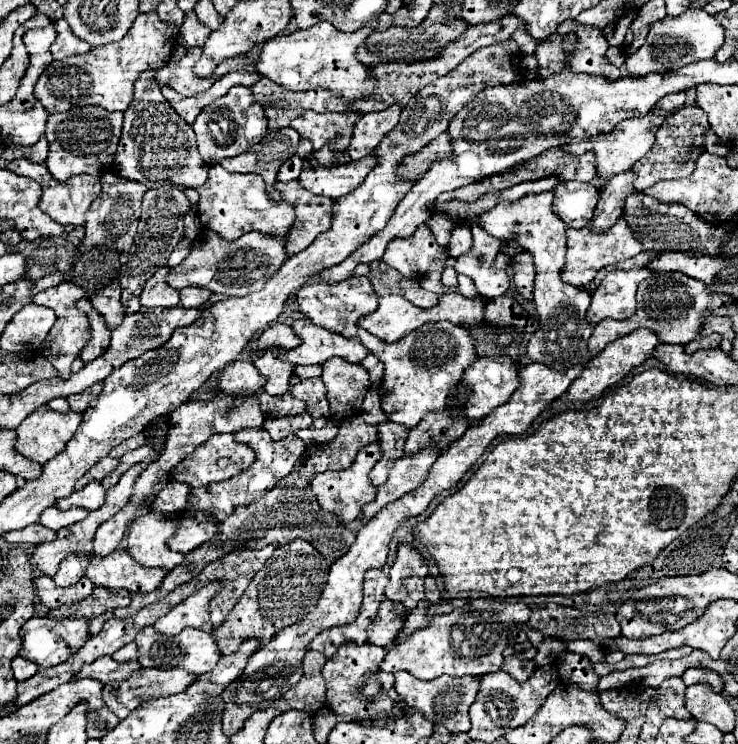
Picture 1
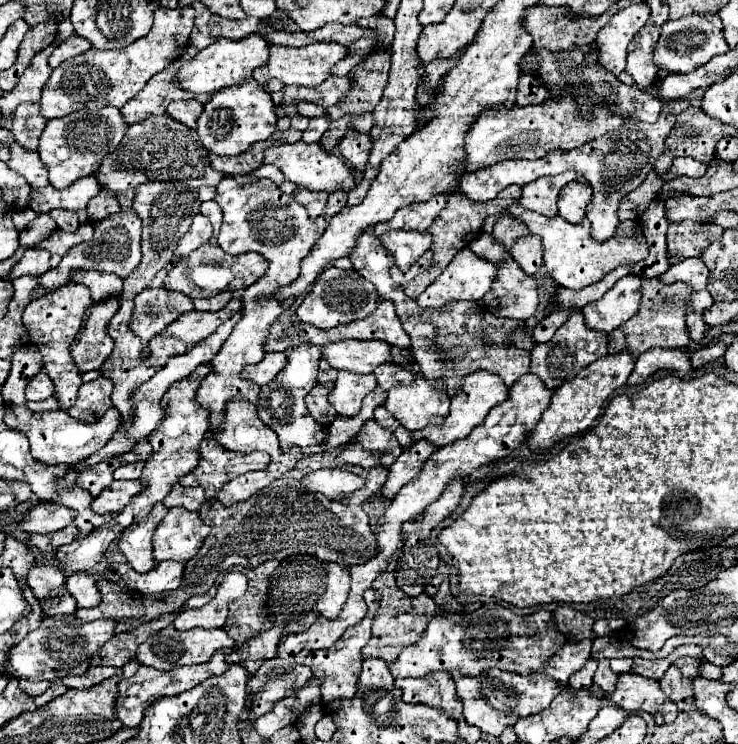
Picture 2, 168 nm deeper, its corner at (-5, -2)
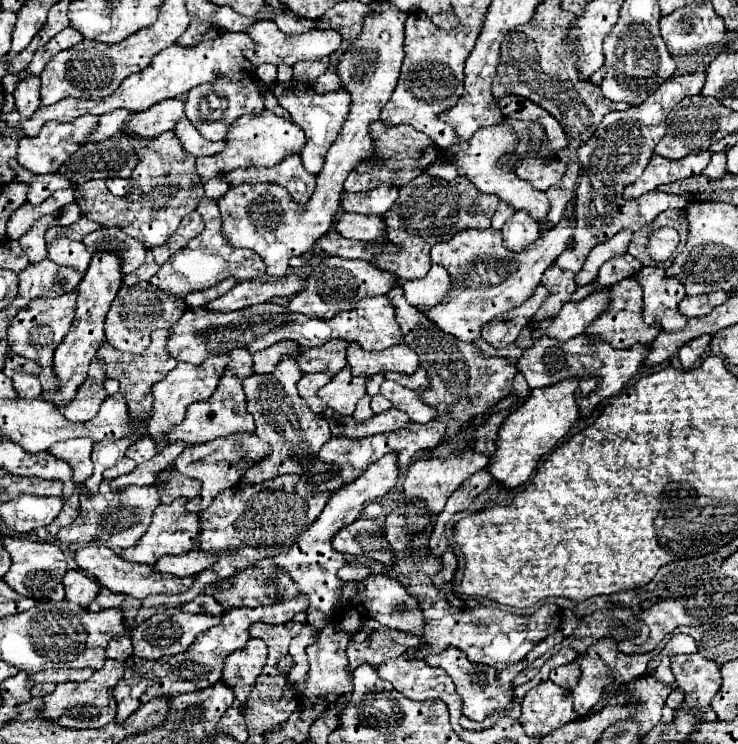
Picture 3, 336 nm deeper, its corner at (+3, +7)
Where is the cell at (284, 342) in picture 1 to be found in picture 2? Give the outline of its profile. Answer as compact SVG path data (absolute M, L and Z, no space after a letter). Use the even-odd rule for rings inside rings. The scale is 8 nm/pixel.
M303 343L302 347L287 350L288 362L286 366L278 373L278 377L274 381L270 381L268 385L264 385L260 389L258 415L266 425L270 425L276 431L282 451L288 451L290 447L298 445L298 447L302 447L304 455L312 455L312 453L322 453L324 451L320 447L320 443L326 439L328 429L314 421L314 417L310 415L310 411L304 403L304 395L316 383L322 353L321 347L316 345Z

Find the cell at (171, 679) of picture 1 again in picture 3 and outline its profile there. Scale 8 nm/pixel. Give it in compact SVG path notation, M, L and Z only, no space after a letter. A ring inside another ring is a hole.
M296 596L292 600L274 604L274 606L260 606L260 608L232 608L222 614L222 620L218 626L212 626L208 632L202 632L188 650L176 656L164 656L160 660L140 660L136 656L128 658L126 674L114 688L114 698L118 704L116 710L116 722L122 724L136 708L146 704L148 700L154 700L156 696L178 696L186 692L196 692L198 688L208 688L222 680L222 668L224 658L230 652L236 652L240 648L246 648L250 634L248 628L254 622L268 622L268 624L284 624L290 622L298 612L304 612L308 608L308 596Z

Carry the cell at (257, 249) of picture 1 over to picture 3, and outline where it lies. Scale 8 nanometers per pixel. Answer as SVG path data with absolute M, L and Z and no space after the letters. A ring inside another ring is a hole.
M202 198L196 210L202 214L206 228L202 230L202 234L192 238L184 248L174 252L160 266L160 270L150 278L150 284L154 288L160 288L160 290L168 292L170 296L186 298L190 292L206 290L230 276L234 276L238 280L256 280L266 274L266 266L256 252L236 248L236 246L228 244L228 240L224 240L224 234L220 232L220 212L218 212L218 206L214 200Z

